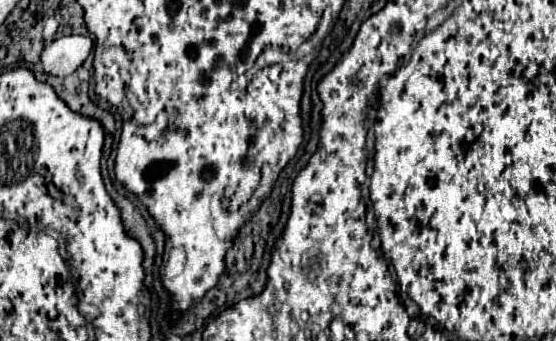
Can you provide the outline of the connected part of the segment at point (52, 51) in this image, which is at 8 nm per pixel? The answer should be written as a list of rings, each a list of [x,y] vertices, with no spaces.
[[[88,35],[58,37],[44,47],[42,65],[48,75],[66,77],[74,73],[92,53],[92,39]]]

